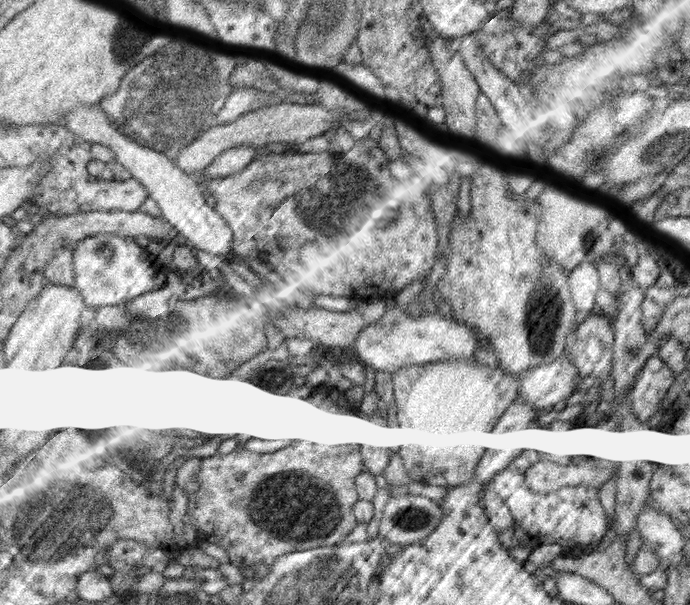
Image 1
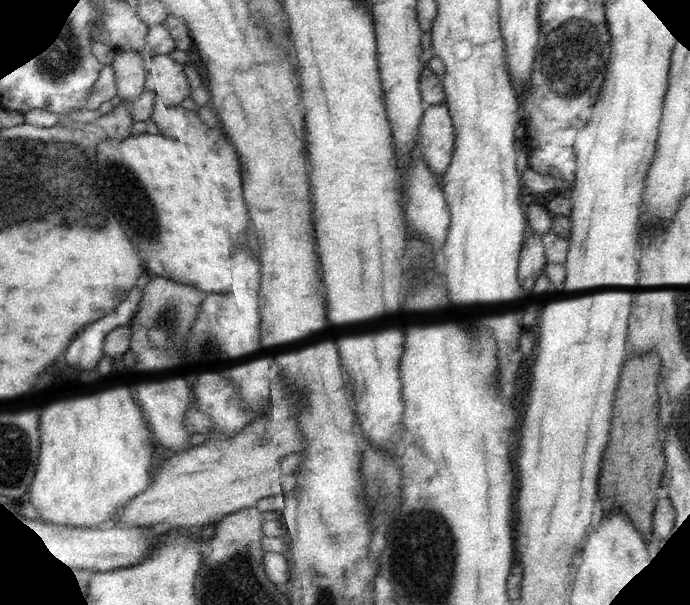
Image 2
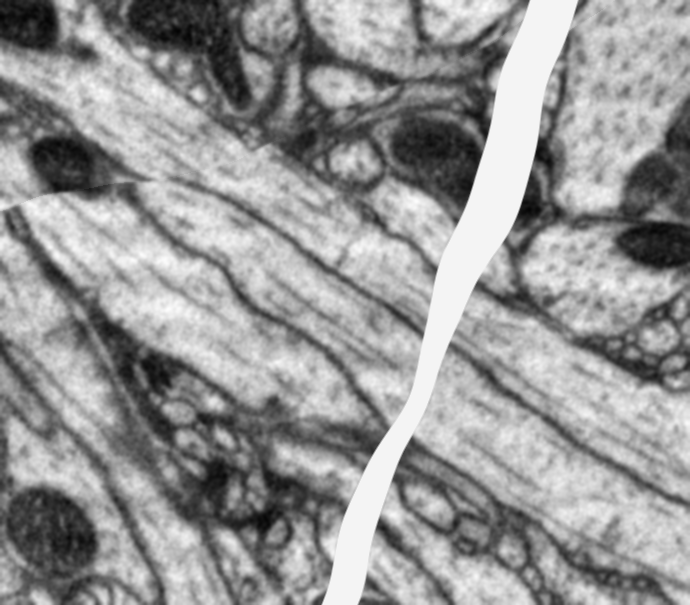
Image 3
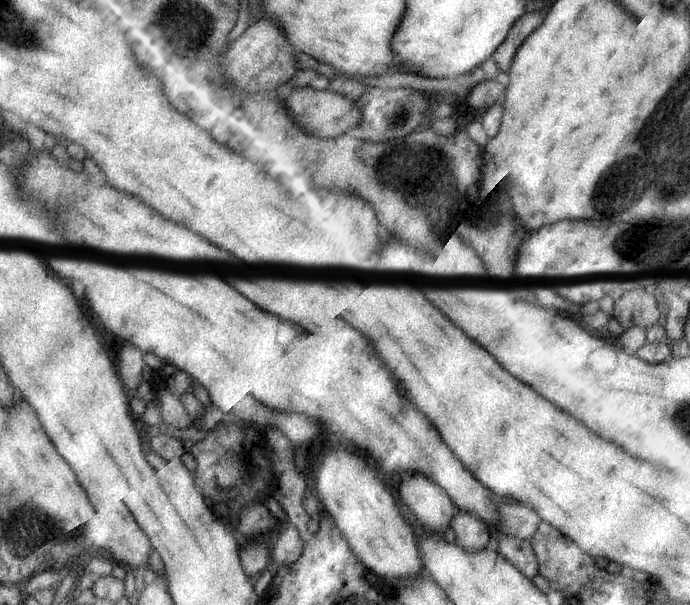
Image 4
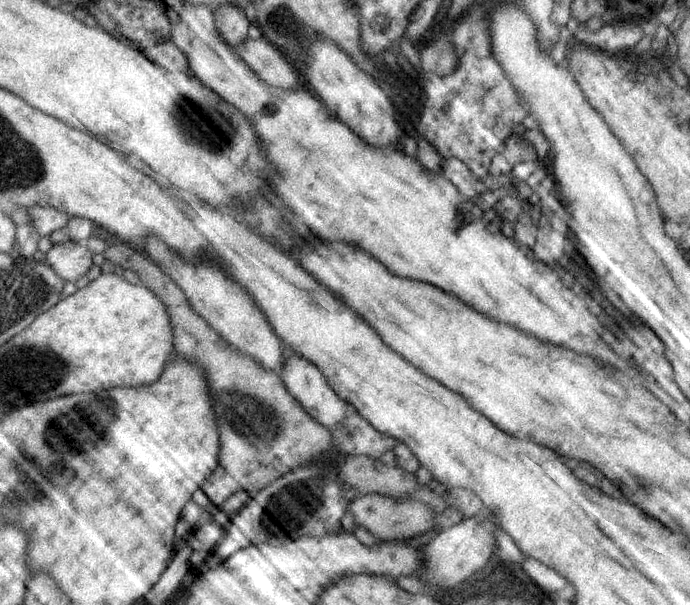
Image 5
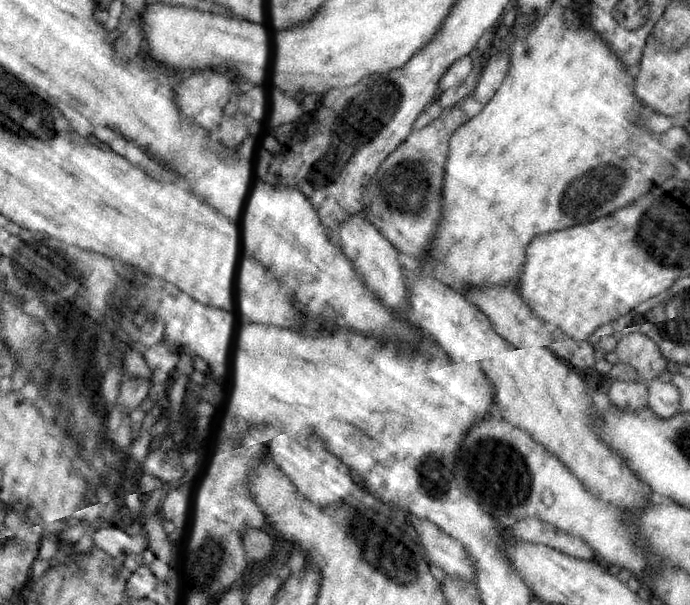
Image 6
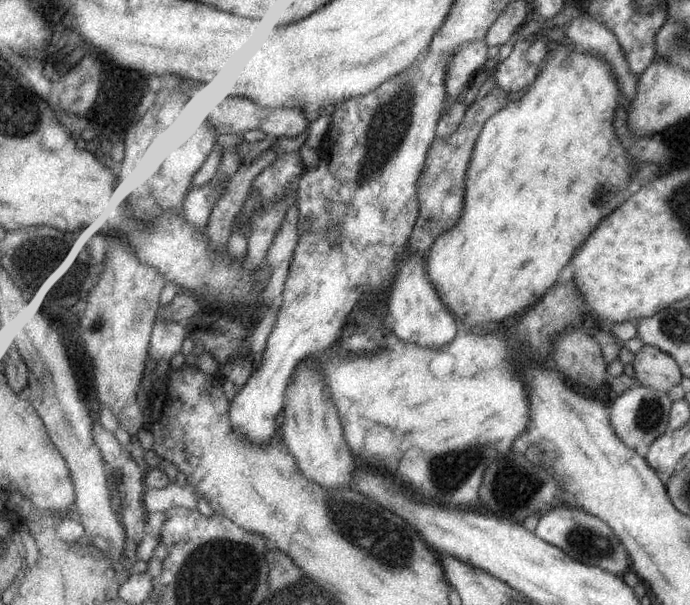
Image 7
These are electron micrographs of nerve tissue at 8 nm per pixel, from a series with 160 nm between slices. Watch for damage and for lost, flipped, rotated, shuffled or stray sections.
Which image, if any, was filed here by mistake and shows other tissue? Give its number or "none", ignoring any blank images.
1

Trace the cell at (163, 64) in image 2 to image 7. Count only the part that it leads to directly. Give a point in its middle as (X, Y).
(654, 369)

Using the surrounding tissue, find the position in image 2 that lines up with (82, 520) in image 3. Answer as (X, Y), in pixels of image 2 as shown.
(686, 305)

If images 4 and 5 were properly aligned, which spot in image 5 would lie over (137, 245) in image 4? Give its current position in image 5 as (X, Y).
(535, 399)

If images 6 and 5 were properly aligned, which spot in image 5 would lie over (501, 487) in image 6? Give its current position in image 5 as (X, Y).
(187, 108)

